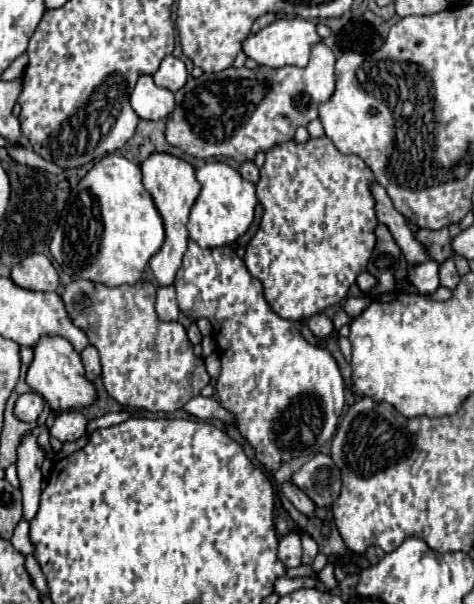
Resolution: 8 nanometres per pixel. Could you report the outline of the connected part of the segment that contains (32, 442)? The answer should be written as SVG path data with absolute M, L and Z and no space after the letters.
M27 433L21 437L17 449L17 475L23 493L23 517L29 521L39 509L41 495L41 463L47 459L47 451L37 445L37 437Z

